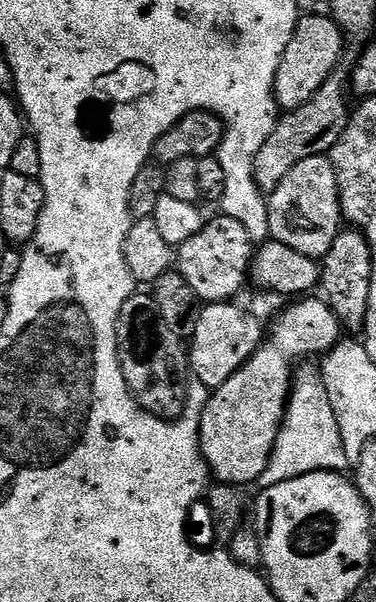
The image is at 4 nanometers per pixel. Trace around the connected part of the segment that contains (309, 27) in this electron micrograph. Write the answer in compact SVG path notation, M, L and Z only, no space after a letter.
M301 16L290 43L286 43L282 59L276 64L277 106L284 111L302 107L302 103L306 103L306 99L310 99L314 91L318 91L318 87L322 87L322 83L326 83L326 79L341 64L344 45L346 38L331 16Z

